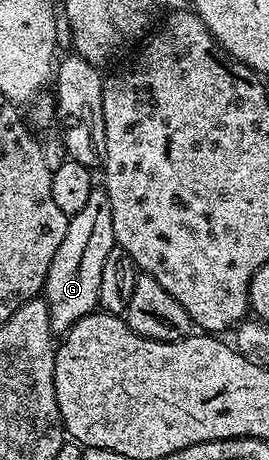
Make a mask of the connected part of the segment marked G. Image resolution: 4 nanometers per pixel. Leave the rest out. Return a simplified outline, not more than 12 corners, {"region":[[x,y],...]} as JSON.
{"region":[[109,195],[69,216],[43,298],[51,329],[98,310],[114,245]]}

